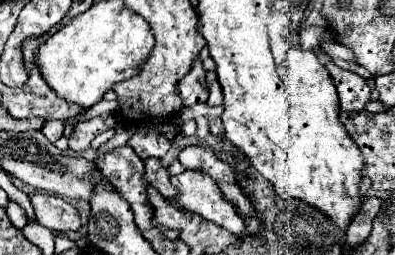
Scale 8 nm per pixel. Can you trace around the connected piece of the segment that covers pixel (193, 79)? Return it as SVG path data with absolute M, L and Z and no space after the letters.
M196 58L192 62L192 68L186 74L186 78L182 78L182 82L178 84L178 92L182 92L184 106L206 102L208 86L206 86L206 78L204 76L206 76L206 70L202 68L202 60Z

